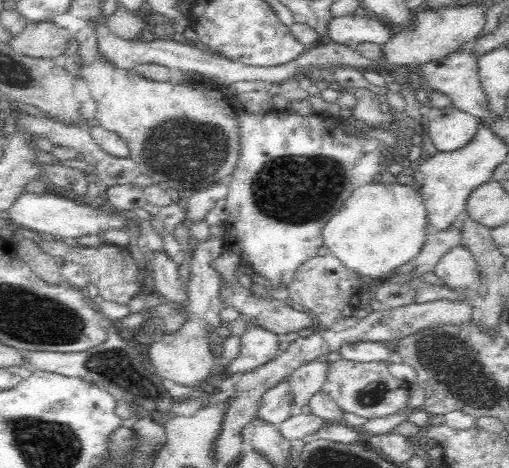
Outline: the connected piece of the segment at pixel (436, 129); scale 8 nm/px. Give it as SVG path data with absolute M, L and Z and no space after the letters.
M455 107L433 108L430 112L428 135L438 153L454 153L475 138L479 121Z

